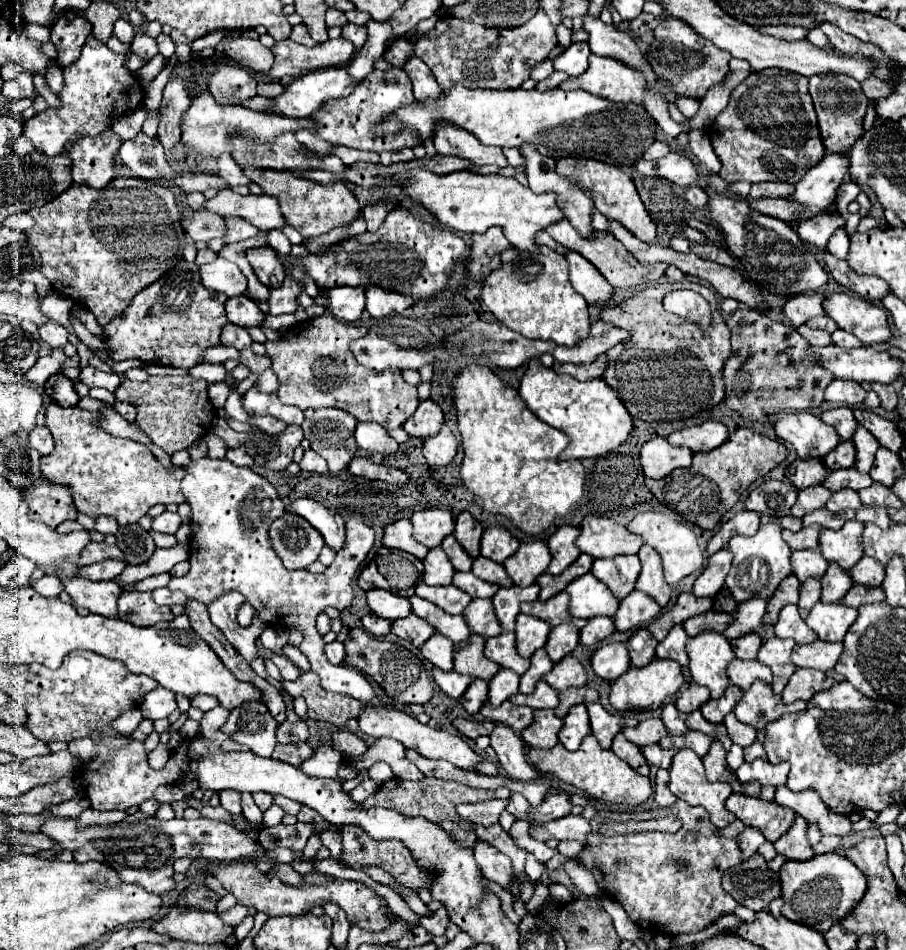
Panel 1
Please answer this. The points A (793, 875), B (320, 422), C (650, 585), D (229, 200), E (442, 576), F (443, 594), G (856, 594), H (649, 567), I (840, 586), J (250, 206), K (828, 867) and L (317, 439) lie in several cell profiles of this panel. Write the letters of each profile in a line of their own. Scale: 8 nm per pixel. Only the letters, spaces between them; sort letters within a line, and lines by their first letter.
A K
B L
C H
D J
E
F
G
I

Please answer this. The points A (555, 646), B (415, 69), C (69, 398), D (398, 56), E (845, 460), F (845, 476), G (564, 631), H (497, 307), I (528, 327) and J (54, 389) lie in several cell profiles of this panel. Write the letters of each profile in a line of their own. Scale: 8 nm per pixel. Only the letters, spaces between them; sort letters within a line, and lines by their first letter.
A G
B
C J
D
E
F
H I

